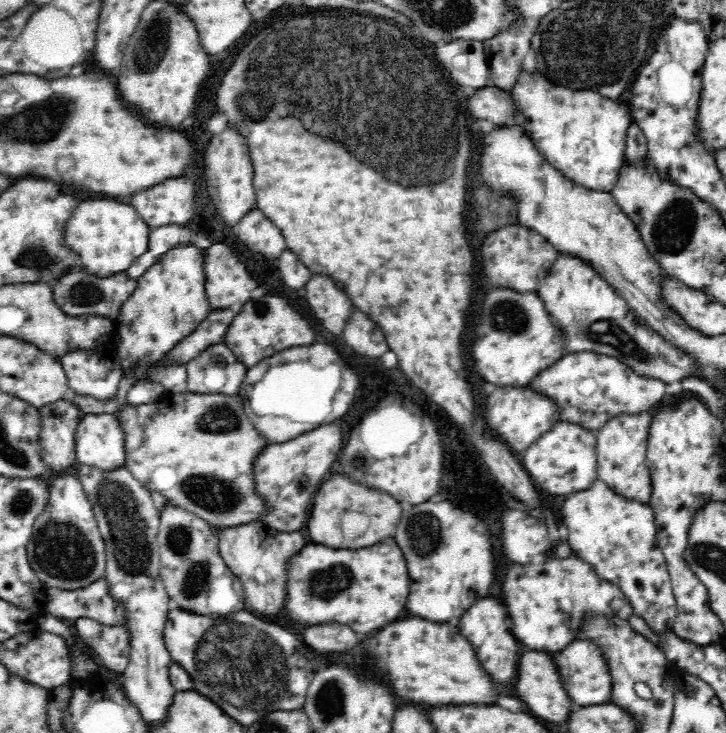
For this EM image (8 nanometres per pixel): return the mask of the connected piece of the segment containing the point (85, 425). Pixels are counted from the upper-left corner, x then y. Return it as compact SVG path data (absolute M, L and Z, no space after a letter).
M85 414L74 436L81 466L103 472L126 467L126 435L122 420L112 414Z

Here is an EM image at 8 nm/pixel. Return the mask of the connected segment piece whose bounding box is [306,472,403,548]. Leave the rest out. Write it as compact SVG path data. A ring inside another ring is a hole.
M340 472L334 478L328 478L321 484L321 488L318 490L318 494L314 496L313 502L314 508L312 508L310 520L307 520L308 532L306 532L306 537L312 542L318 542L318 544L330 548L359 547L359 542L364 542L364 546L374 546L386 536L395 536L403 512L400 503L392 495L386 494L382 490L376 490L370 485L355 482L346 473ZM343 509L358 509L358 511L366 511L370 515L370 528L358 540L343 539L340 526L338 526L338 517Z

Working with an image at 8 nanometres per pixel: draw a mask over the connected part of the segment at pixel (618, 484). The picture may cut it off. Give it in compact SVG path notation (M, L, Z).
M642 412L636 416L630 414L622 414L610 418L604 423L602 428L596 430L597 435L597 476L599 480L604 481L614 491L620 493L628 499L638 499L638 501L649 502L651 497L651 479L649 468L646 464L646 453L649 430L652 422L653 414L650 412Z

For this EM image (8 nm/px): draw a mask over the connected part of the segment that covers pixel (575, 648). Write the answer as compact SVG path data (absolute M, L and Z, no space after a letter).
M578 638L570 648L556 654L558 664L562 664L562 676L566 676L566 684L570 684L570 696L574 696L574 702L580 706L590 704L611 703L613 698L613 674L608 667L608 659L598 645L596 639Z

